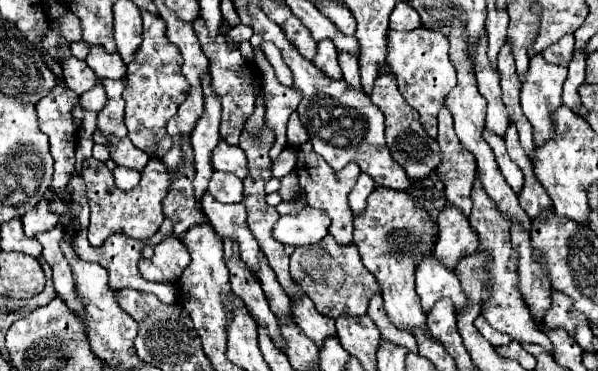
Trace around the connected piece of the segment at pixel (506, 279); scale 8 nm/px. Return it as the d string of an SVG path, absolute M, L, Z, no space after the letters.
M478 176L474 180L472 202L474 202L474 206L470 212L470 224L480 238L478 250L492 256L492 262L488 266L488 270L490 270L490 298L482 306L482 316L490 322L490 326L512 336L512 340L540 344L546 352L552 354L552 346L550 346L548 336L536 328L536 324L530 318L530 310L526 310L526 304L518 292L518 252L512 248L512 242L510 242L510 220L498 210L494 200L486 194Z

